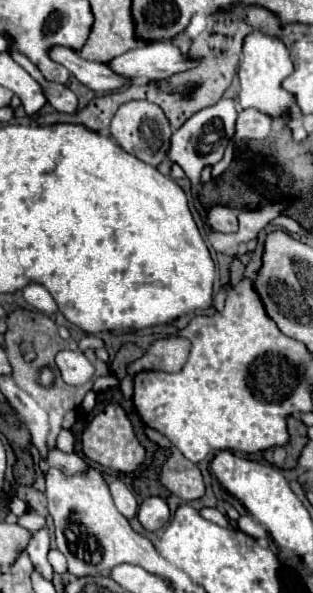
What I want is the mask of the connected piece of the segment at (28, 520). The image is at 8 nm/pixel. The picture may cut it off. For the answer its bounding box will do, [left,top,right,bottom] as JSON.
[17,514,45,530]

